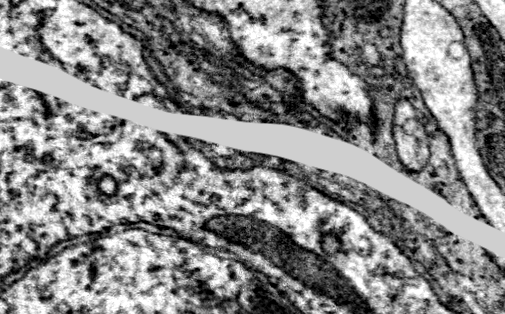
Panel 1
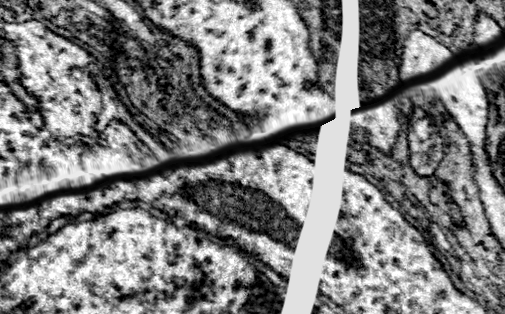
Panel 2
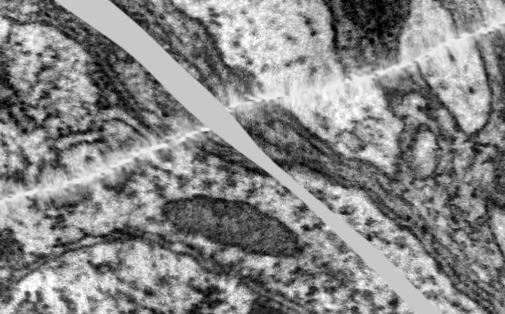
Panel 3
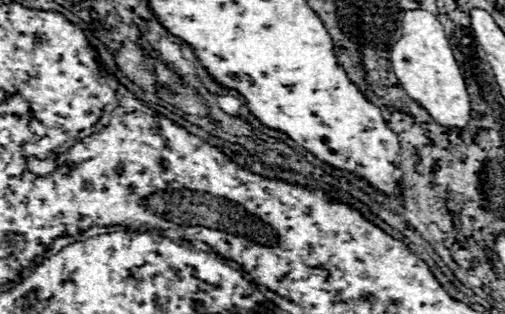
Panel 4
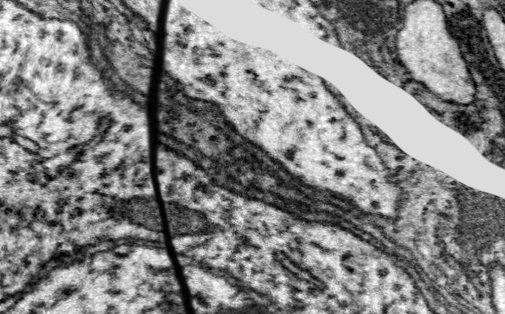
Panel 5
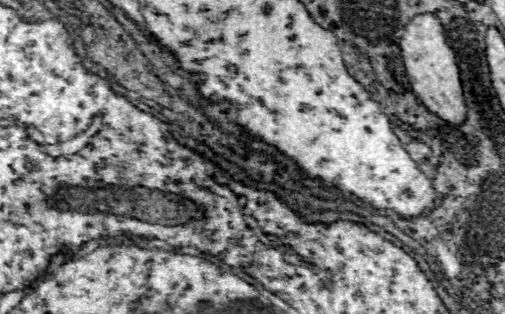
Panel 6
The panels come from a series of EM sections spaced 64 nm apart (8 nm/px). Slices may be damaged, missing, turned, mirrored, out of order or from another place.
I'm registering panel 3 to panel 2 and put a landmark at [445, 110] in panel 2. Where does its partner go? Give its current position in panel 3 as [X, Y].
[448, 117]

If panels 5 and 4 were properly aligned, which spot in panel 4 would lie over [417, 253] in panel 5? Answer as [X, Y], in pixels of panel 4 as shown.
[434, 243]

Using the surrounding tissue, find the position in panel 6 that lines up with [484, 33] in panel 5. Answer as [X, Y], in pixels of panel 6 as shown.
[484, 44]

